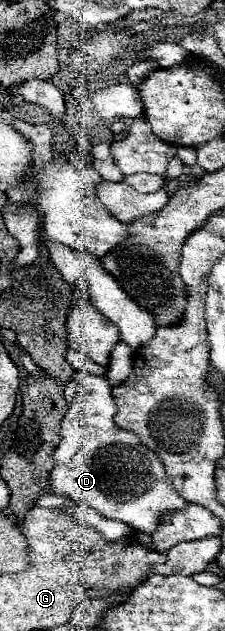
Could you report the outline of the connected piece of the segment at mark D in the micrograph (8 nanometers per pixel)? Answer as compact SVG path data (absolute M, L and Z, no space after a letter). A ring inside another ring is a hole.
M76 371L74 375L78 379L78 391L60 423L60 443L54 451L56 465L50 471L50 491L52 495L68 497L72 503L88 505L106 519L122 521L136 531L152 535L166 513L186 509L190 503L174 489L172 479L164 473L162 459L136 433L124 431L114 423L116 403L106 379L84 371Z

